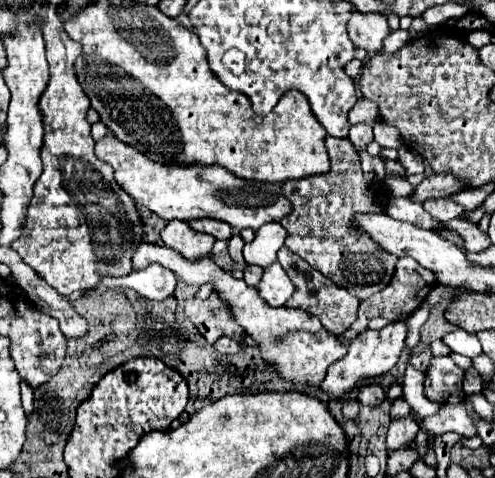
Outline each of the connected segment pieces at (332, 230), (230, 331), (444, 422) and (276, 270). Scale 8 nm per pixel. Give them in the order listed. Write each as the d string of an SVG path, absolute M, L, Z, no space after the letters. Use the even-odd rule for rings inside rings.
M334 136L326 138L326 148L330 154L330 172L322 176L308 176L302 180L284 182L284 196L294 204L294 212L280 224L286 228L286 246L302 256L312 268L320 270L324 276L334 280L334 284L346 288L352 296L366 300L374 292L382 290L396 266L396 256L386 254L370 236L350 228L350 220L356 212L380 212L374 202L384 190L378 184L368 184L362 176L360 156L348 138L340 140ZM384 256L384 258L368 258Z
M212 292L206 300L192 298L186 302L186 316L200 330L208 344L214 344L220 336L230 336L242 342L242 328L232 320L232 316L222 308L218 294Z
M442 404L440 412L434 416L428 416L420 422L416 422L420 430L424 430L426 434L446 434L446 432L456 432L464 438L470 438L476 434L474 422L470 420L470 416L464 410L464 404Z
M272 264L270 268L266 268L256 288L270 306L284 306L294 294L294 284L290 284L290 278L280 268L280 264Z

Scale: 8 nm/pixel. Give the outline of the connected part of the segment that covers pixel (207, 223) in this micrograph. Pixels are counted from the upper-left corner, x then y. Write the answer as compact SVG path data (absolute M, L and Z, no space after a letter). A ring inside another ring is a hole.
M190 220L190 226L196 232L212 234L216 240L230 240L232 234L234 234L234 230L230 228L230 224L218 222L218 220Z

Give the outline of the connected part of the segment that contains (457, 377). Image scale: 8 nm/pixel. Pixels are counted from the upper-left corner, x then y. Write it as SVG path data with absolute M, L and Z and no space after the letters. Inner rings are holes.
M448 356L432 358L426 370L424 392L434 402L446 402L446 398L462 386L464 370L460 370Z

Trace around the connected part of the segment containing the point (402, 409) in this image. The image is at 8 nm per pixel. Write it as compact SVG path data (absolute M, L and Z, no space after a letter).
M398 398L390 408L390 418L392 420L402 420L406 416L410 416L410 406L402 398Z

